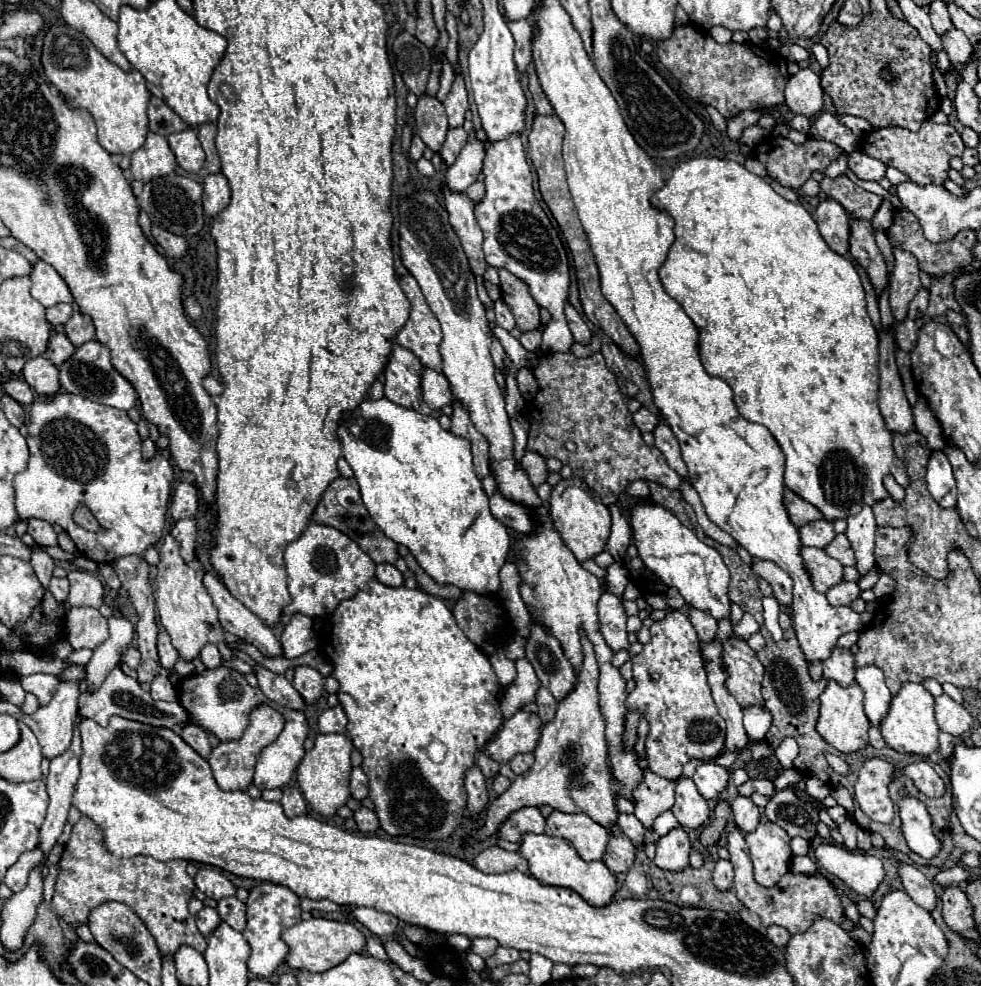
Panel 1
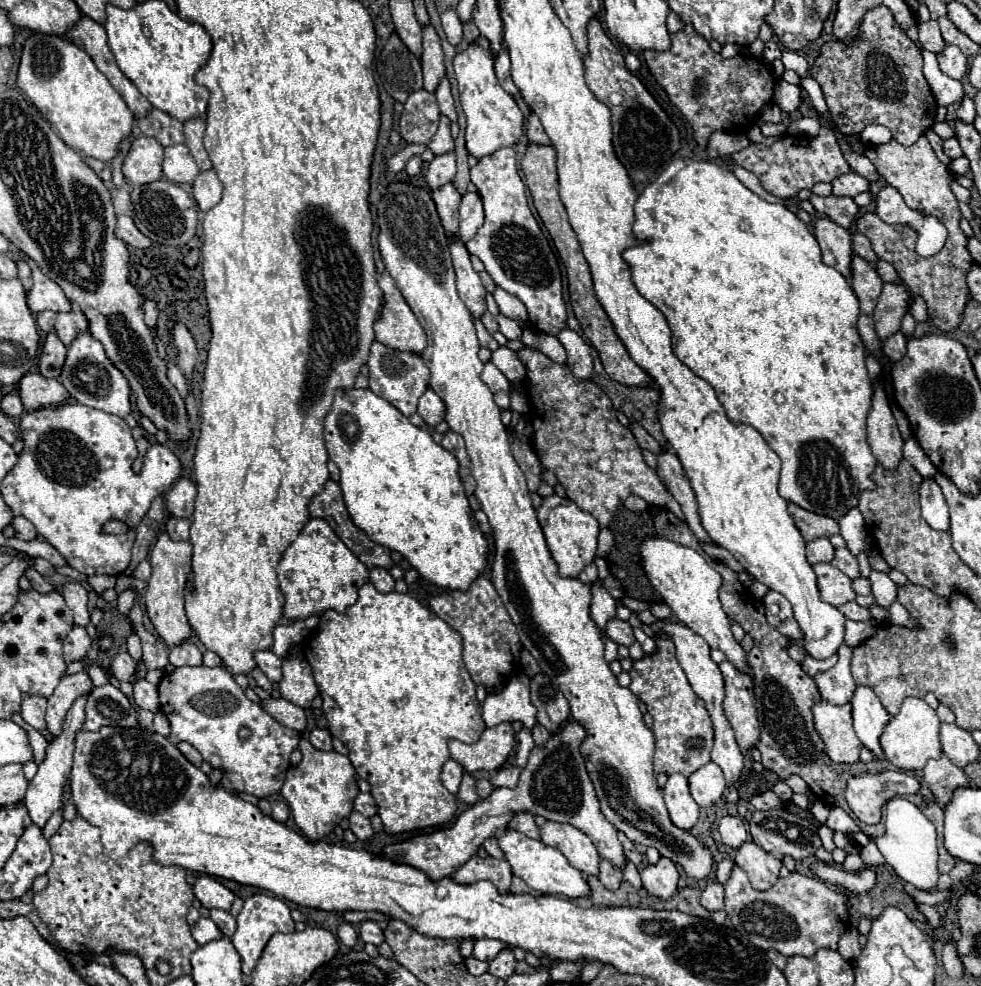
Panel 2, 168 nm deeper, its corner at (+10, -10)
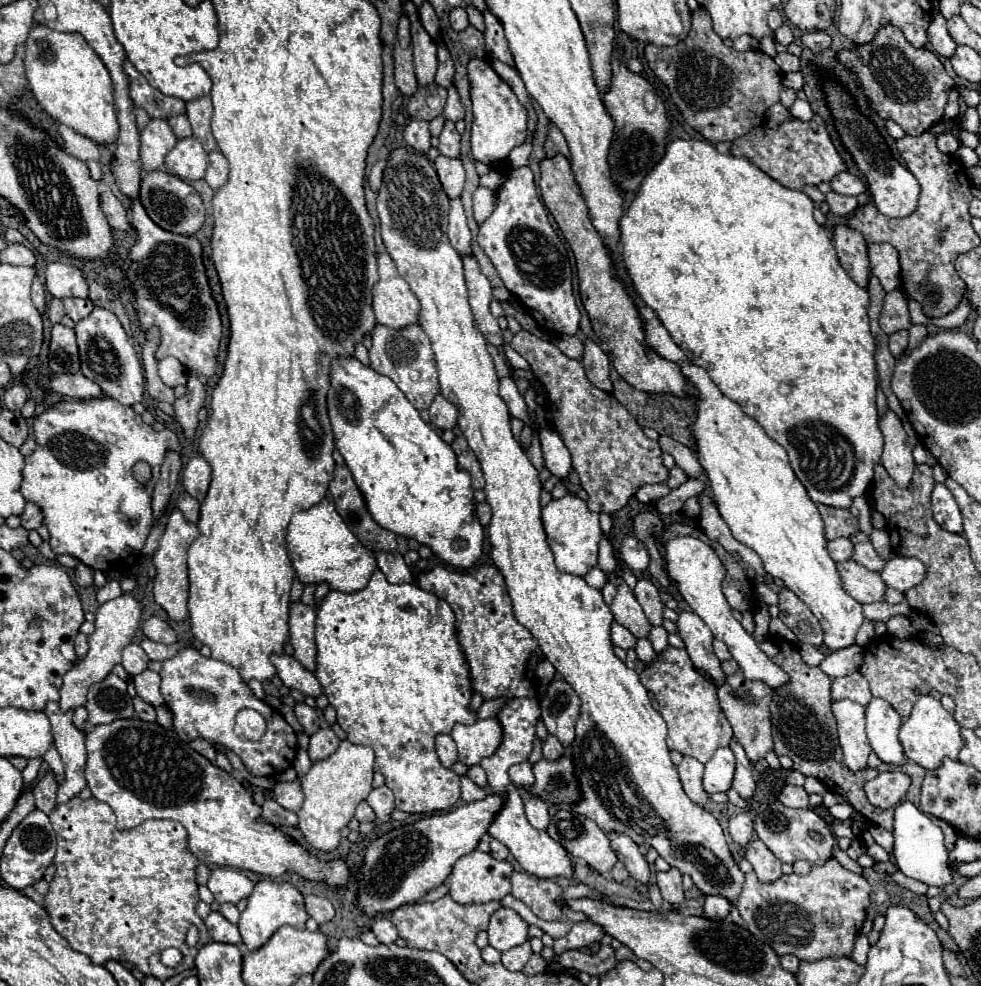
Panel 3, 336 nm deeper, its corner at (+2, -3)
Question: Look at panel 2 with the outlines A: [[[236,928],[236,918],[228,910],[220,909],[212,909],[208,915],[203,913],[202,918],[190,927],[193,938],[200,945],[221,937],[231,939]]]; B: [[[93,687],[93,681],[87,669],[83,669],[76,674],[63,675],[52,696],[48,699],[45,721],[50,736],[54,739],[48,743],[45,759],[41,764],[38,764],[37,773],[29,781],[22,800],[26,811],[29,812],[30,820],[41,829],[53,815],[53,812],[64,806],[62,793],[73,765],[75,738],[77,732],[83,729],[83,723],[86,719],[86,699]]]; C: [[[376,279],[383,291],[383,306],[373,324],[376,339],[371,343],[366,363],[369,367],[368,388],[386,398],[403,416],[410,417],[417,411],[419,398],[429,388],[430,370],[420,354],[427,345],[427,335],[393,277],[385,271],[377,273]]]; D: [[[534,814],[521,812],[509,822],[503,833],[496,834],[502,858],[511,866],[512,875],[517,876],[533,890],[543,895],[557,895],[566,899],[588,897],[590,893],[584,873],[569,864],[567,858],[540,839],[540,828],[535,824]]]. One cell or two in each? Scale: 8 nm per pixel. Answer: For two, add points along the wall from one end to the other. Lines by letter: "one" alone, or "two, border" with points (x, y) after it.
A: two, border (208, 914), (215, 925), (223, 936)
B: two, border (87, 695), (81, 695), (66, 711), (61, 731), (54, 737)
C: two, border (376, 339), (388, 347), (419, 353)
D: two, border (508, 827), (512, 827), (529, 837), (539, 839)

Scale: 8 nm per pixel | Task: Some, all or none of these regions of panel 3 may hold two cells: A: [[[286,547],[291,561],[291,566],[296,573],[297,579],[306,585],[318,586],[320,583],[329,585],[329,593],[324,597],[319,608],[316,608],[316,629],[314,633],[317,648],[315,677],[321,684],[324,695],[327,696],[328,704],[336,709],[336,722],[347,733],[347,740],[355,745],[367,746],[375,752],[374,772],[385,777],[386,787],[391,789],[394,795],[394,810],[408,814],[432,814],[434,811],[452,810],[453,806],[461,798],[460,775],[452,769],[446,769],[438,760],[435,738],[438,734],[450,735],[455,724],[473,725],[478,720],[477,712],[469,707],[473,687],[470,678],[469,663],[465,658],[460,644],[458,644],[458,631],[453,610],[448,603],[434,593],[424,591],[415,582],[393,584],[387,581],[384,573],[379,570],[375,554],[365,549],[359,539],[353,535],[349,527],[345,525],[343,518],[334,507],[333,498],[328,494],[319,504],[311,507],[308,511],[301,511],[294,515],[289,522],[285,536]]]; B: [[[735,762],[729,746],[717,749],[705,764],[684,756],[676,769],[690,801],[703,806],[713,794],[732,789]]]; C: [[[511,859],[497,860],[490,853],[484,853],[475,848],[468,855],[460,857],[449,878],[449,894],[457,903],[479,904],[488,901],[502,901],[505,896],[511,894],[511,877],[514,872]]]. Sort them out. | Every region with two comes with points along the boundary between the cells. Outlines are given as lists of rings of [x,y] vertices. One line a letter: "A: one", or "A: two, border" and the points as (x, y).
A: two, border (378, 568), (370, 575), (366, 585), (355, 592), (329, 590)
B: two, border (704, 764), (701, 784), (709, 796)
C: one

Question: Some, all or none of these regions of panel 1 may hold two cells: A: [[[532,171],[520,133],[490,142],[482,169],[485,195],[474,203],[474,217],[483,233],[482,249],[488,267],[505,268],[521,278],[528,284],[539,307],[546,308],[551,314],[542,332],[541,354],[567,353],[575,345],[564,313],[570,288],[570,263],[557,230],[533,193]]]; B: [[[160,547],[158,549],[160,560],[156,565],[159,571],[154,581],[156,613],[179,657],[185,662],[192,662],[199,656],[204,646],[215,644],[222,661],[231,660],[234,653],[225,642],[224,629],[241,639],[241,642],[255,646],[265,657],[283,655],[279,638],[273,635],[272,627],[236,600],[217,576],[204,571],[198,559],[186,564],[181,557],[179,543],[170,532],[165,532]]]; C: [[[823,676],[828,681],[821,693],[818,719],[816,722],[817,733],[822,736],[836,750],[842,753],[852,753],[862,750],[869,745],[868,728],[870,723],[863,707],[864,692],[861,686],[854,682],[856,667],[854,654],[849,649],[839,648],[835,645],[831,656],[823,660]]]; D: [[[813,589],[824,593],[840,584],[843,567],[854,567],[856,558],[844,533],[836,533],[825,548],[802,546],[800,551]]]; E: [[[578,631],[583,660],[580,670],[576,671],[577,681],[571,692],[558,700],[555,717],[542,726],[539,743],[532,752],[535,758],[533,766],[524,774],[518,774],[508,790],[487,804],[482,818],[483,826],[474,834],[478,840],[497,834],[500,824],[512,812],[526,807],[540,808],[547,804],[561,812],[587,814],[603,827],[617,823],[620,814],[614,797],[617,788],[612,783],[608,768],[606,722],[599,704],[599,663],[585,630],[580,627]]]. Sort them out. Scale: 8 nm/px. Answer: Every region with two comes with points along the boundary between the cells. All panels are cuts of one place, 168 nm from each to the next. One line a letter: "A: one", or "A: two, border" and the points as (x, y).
A: one
B: two, border (204, 571), (201, 583), (212, 600), (212, 604), (217, 611), (218, 622), (223, 629)
C: two, border (827, 680), (834, 679), (841, 685), (853, 682)
D: two, border (821, 549), (833, 557), (844, 566)
E: one

